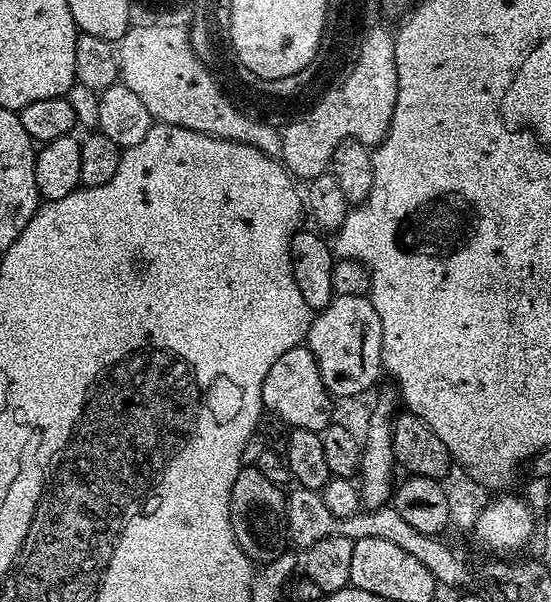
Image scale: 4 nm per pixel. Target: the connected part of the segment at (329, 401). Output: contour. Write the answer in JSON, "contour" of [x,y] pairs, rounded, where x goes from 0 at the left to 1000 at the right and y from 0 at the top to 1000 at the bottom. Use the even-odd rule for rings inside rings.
{"contour":[[[552,571],[526,578],[526,585],[512,585],[512,591],[497,598],[490,618],[483,618],[483,631],[475,631],[475,671],[488,689],[494,686],[497,693],[510,694],[523,711],[586,718],[606,701],[606,663],[592,638],[584,638],[577,598],[570,598],[570,591]]]}

